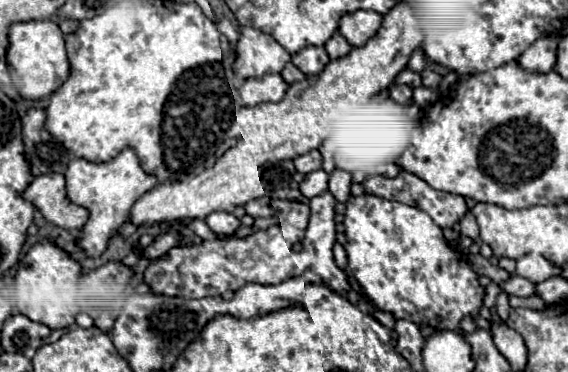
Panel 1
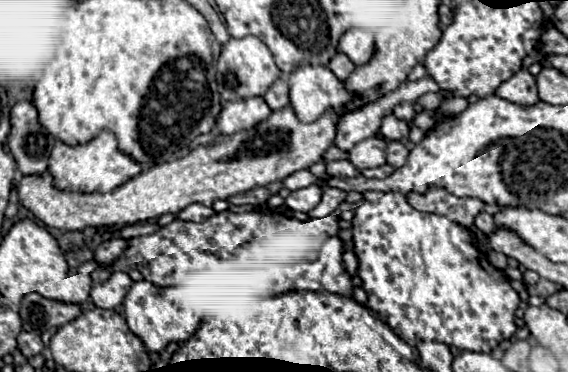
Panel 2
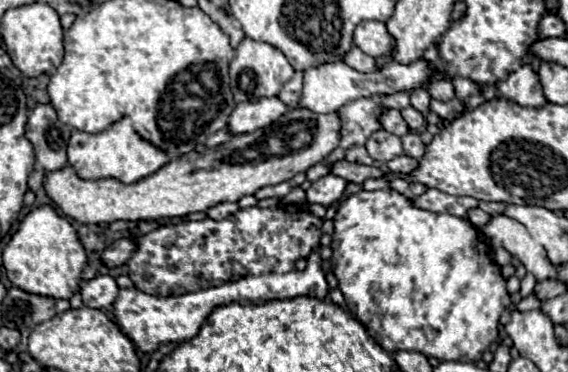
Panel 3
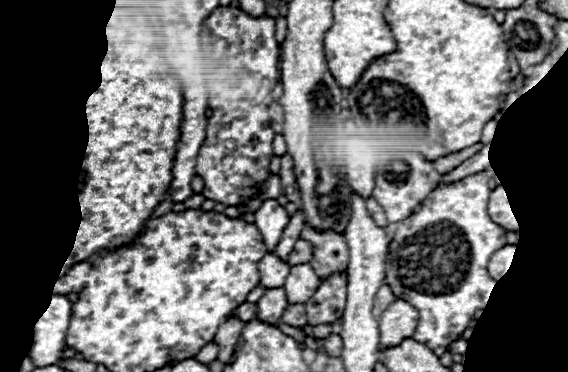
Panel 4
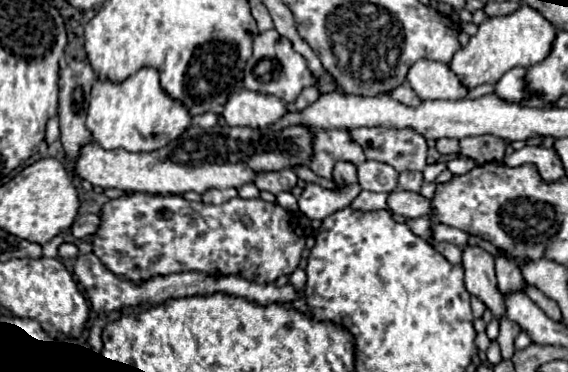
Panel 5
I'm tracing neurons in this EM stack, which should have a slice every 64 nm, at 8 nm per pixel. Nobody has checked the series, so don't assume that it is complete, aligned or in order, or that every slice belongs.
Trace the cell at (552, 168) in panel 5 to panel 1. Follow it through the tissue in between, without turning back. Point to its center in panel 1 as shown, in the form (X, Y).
(540, 58)

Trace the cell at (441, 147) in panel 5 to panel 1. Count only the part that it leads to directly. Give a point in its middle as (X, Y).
(403, 95)

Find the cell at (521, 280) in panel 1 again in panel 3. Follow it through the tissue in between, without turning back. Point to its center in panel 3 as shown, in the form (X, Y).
(566, 308)

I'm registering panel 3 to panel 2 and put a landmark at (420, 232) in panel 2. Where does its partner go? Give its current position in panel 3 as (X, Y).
(411, 230)

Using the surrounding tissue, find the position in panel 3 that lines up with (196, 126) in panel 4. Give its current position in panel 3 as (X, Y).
(253, 285)

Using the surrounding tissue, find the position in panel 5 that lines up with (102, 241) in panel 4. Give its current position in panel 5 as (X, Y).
(338, 364)

